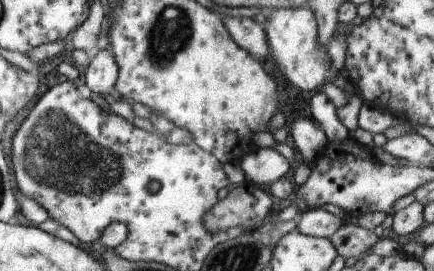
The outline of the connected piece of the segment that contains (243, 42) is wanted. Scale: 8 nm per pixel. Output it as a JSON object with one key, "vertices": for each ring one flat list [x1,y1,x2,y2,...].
{"vertices":[[242,16,236,19,224,19,224,25,230,31,232,39,248,53,261,61,270,57,271,47,267,42,265,29,253,18]]}

